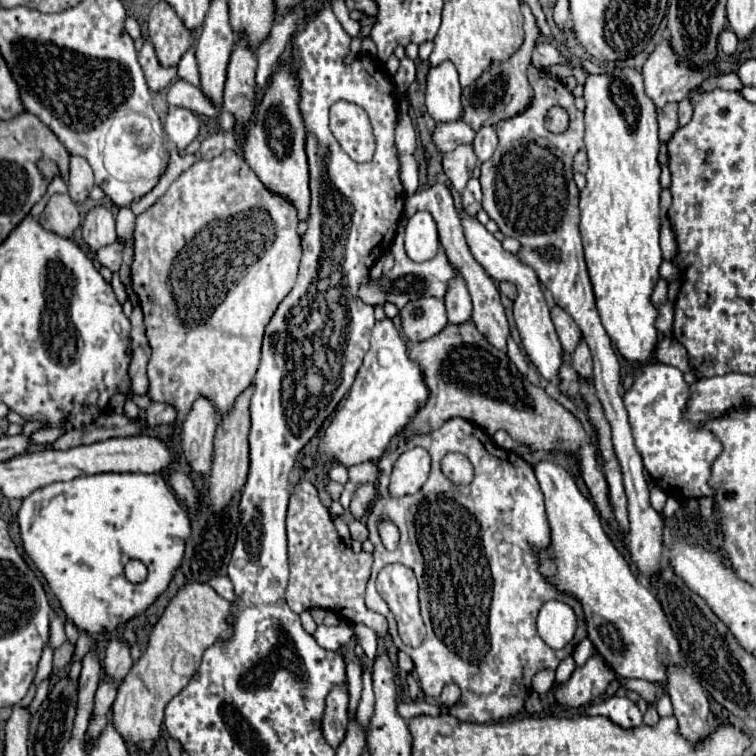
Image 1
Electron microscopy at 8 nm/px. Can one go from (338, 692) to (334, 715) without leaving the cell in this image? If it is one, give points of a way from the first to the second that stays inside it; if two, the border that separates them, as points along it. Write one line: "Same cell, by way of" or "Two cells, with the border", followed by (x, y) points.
Same cell, by way of (339, 714)

